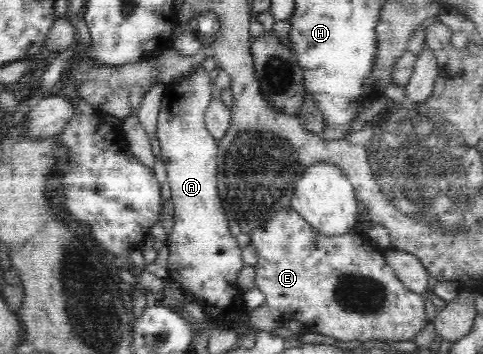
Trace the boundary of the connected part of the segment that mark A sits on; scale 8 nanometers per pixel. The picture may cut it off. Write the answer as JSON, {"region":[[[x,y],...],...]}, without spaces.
{"region":[[[200,65],[180,80],[165,84],[165,91],[161,98],[156,138],[160,145],[161,160],[166,165],[167,181],[170,185],[172,204],[174,204],[174,225],[168,239],[168,281],[178,284],[178,288],[182,291],[194,295],[196,301],[204,307],[208,319],[217,320],[221,328],[232,329],[233,320],[242,315],[248,317],[250,311],[243,305],[244,292],[237,283],[237,276],[245,265],[243,250],[238,247],[236,237],[228,229],[228,220],[218,196],[219,141],[209,133],[208,127],[204,124],[208,106],[213,99],[210,89],[208,72]]]}

